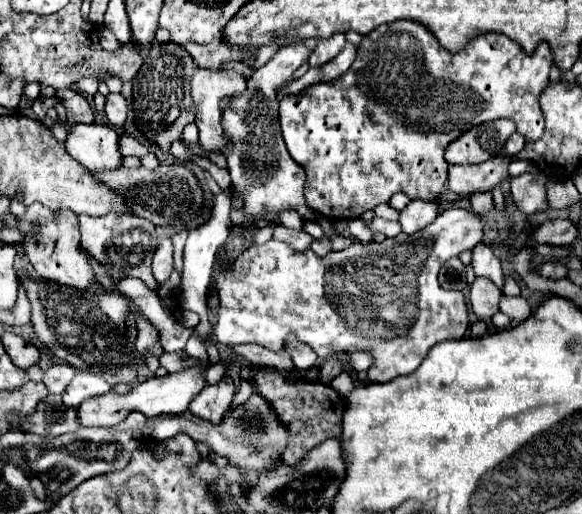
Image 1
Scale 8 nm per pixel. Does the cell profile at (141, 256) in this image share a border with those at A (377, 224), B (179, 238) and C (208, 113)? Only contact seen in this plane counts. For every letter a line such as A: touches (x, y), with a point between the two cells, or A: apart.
A: apart
B: apart
C: apart

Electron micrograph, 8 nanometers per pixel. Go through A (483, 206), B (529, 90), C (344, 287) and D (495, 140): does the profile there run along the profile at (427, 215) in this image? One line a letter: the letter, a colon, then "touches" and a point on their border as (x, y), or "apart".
A: apart
B: touches (424, 201)
C: touches (424, 226)
D: apart

